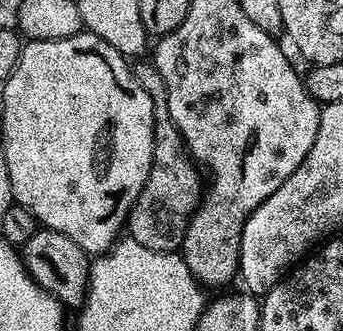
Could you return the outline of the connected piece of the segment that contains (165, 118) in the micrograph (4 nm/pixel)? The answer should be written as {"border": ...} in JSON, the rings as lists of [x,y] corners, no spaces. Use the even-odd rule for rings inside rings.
{"border":[[[134,62],[133,76],[139,85],[151,97],[153,110],[153,164],[151,173],[147,173],[147,181],[129,211],[127,220],[128,238],[139,241],[139,245],[147,245],[147,249],[156,251],[177,251],[185,239],[185,231],[189,227],[189,216],[197,210],[203,194],[202,172],[195,162],[177,126],[171,121],[171,113],[167,109],[167,89],[163,85],[163,77],[159,77],[157,68],[152,62]]]}

